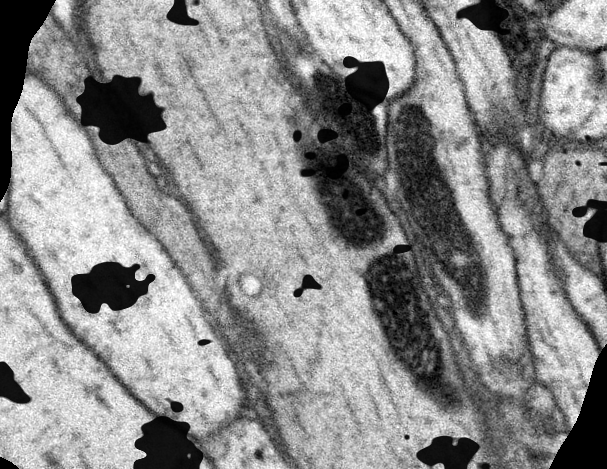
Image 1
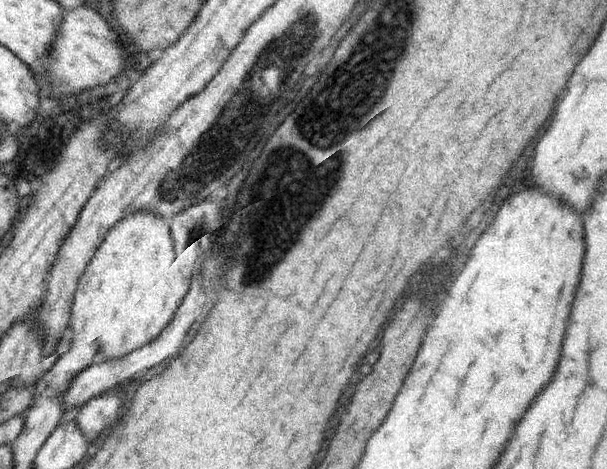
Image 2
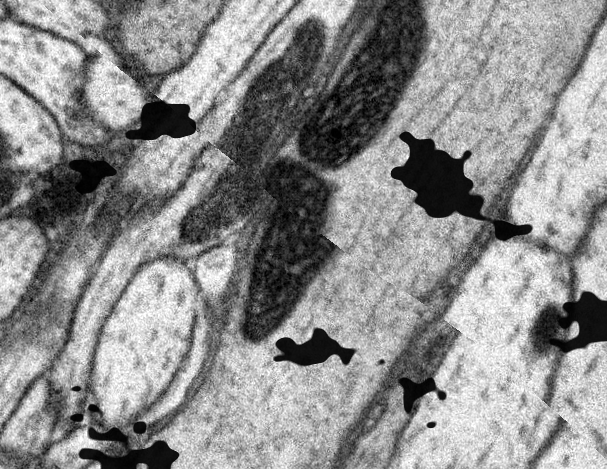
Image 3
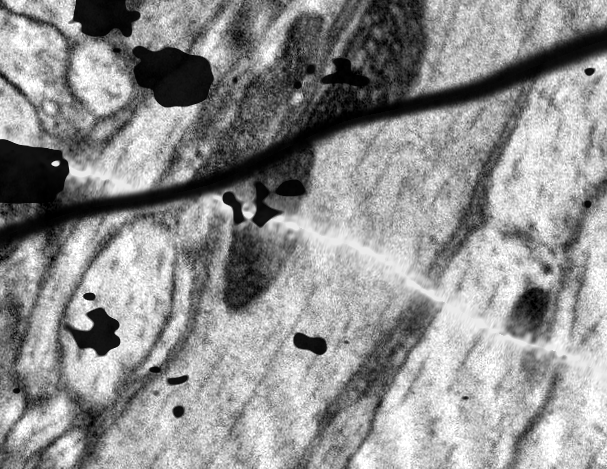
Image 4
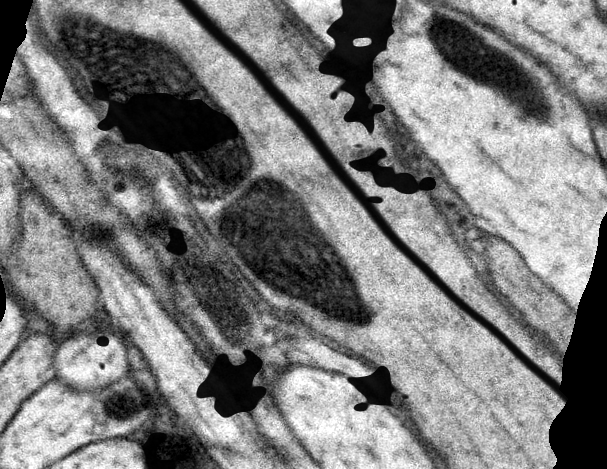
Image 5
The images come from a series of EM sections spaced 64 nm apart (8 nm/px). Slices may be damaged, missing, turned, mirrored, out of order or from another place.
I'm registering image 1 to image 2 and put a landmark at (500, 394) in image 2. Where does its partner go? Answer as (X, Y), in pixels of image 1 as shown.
(66, 272)

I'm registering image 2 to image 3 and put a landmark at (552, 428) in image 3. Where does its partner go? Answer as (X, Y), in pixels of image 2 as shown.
(550, 380)

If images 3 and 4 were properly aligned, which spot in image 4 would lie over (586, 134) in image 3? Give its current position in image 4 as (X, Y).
(565, 100)

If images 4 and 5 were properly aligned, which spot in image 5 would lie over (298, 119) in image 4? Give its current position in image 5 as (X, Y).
(185, 188)

